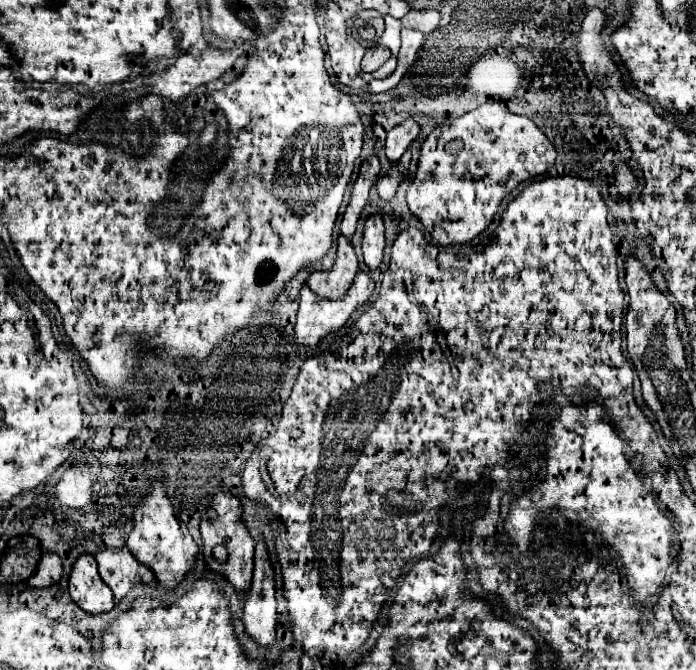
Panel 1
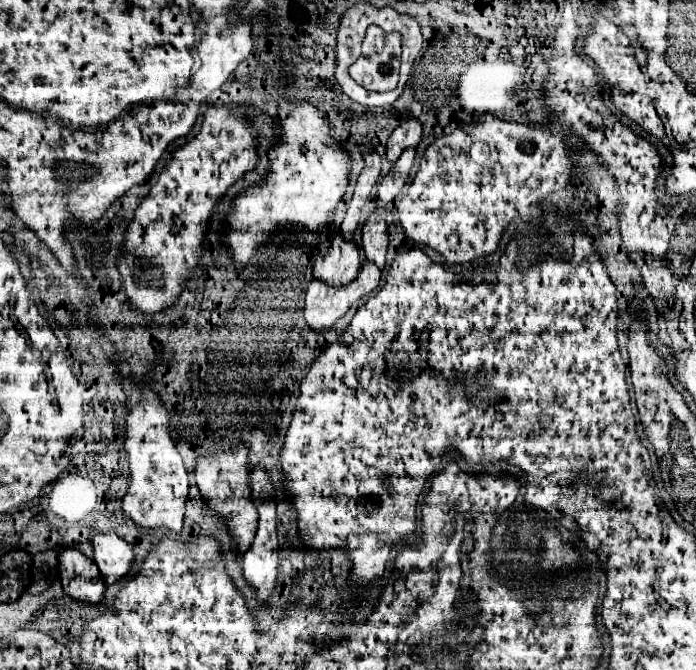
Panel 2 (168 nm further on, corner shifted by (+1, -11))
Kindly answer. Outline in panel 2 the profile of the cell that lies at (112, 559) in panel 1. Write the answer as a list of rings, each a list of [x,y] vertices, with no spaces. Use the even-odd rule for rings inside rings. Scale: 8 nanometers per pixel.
[[[89,531],[89,543],[93,547],[93,561],[97,563],[103,581],[115,583],[127,575],[131,561],[135,559],[133,547],[119,535]]]

